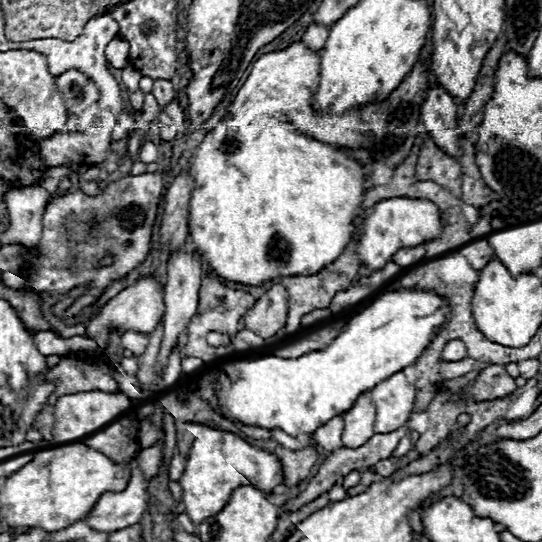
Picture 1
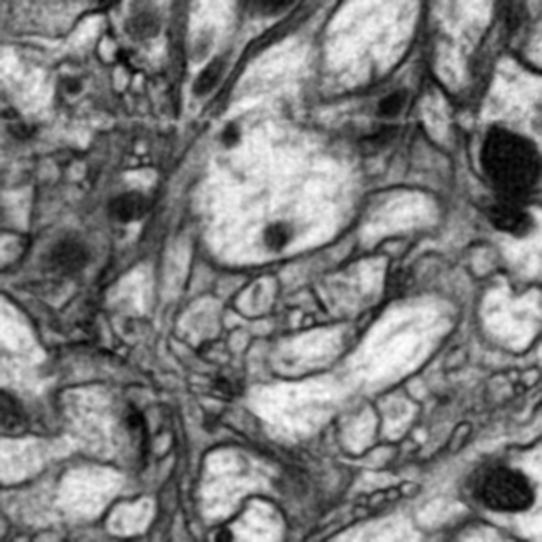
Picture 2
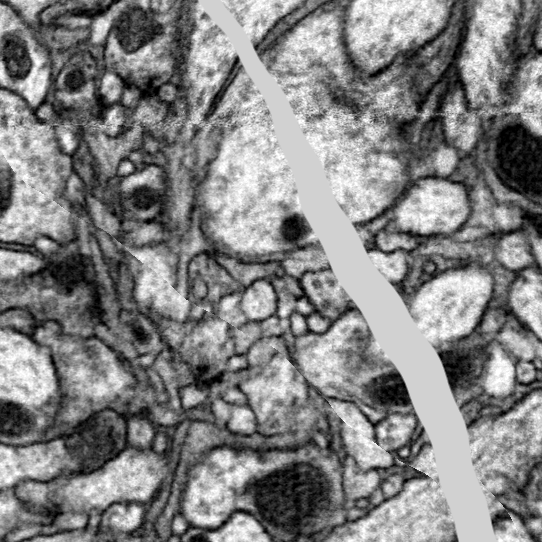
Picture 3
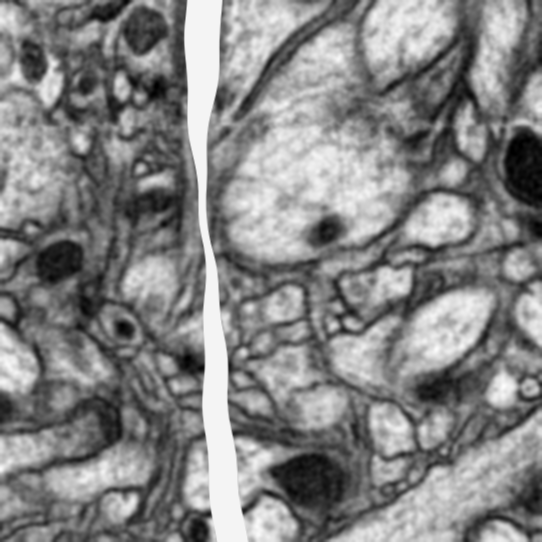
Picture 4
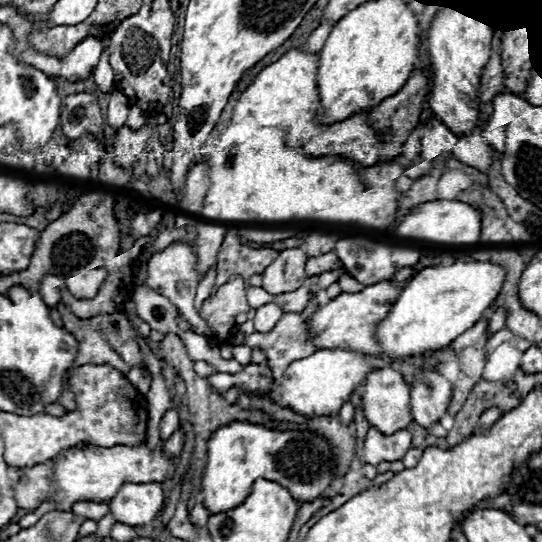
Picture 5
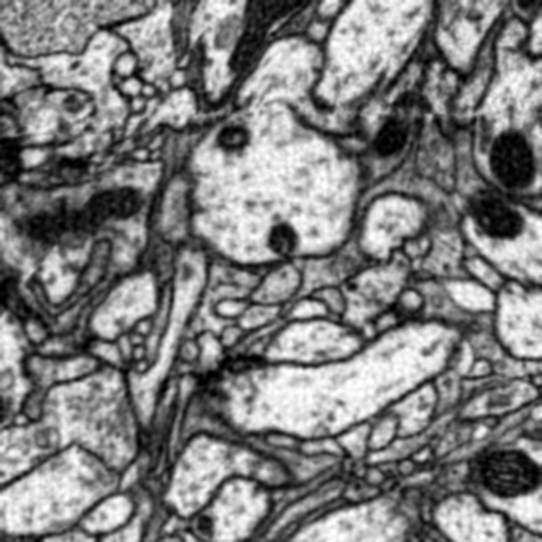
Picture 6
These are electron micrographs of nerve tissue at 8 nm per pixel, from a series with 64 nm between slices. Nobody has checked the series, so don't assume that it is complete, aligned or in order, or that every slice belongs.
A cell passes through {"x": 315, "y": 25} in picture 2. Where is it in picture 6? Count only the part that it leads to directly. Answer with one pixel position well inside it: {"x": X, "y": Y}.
{"x": 319, "y": 28}

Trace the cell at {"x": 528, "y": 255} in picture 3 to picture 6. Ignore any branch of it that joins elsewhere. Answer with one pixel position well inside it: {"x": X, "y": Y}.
{"x": 490, "y": 277}

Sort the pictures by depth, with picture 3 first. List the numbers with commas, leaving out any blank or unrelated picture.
3, 4, 5, 2, 1, 6

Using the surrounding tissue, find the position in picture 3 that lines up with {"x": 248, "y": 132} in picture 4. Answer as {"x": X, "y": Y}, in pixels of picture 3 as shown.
{"x": 217, "y": 130}

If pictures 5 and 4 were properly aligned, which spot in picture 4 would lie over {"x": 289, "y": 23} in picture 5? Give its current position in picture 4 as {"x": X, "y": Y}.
{"x": 324, "y": 1}

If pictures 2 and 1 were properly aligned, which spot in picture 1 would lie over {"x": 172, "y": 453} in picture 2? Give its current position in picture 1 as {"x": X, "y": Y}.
{"x": 162, "y": 440}

